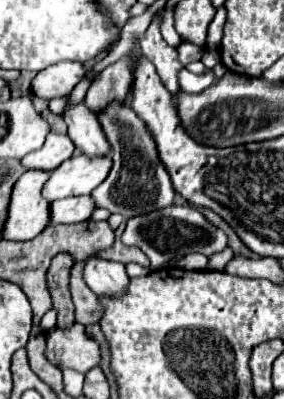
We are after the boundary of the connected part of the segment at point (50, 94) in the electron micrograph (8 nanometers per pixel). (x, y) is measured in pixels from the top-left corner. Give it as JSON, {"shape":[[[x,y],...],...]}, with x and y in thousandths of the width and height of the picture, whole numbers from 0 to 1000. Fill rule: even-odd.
{"shape":[[[201,155],[144,175],[116,201],[116,231],[158,251],[243,236],[306,185],[285,155]]]}

